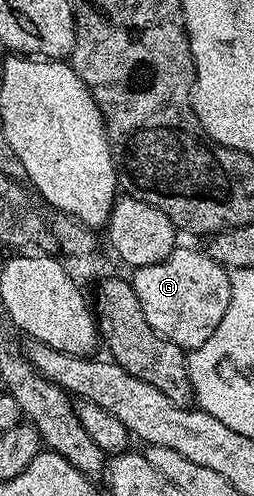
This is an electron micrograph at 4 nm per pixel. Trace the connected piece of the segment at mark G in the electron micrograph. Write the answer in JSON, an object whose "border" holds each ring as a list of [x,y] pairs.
{"border":[[[184,244],[177,245],[175,250],[158,264],[146,264],[135,267],[131,271],[130,281],[134,288],[134,296],[138,296],[138,304],[142,304],[142,313],[146,315],[146,324],[154,328],[166,340],[178,344],[186,352],[191,352],[206,344],[218,328],[222,316],[226,316],[226,304],[230,302],[229,271],[217,264],[203,249],[191,250]]]}

